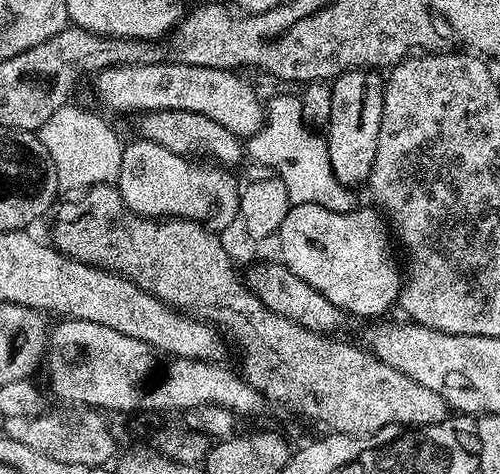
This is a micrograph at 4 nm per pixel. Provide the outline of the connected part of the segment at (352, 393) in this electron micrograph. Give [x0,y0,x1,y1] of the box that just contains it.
[53,185,448,435]

